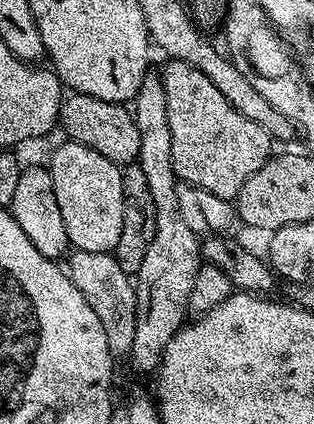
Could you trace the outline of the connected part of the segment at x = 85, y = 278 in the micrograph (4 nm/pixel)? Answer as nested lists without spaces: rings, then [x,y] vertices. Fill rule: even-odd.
[[[77,249],[67,261],[66,272],[71,277],[74,287],[78,287],[82,295],[86,295],[86,303],[90,303],[94,315],[98,315],[98,323],[102,323],[102,331],[106,331],[106,343],[113,358],[127,358],[134,347],[136,322],[136,286],[133,278],[126,271],[122,271],[122,267],[118,267],[112,253]]]

